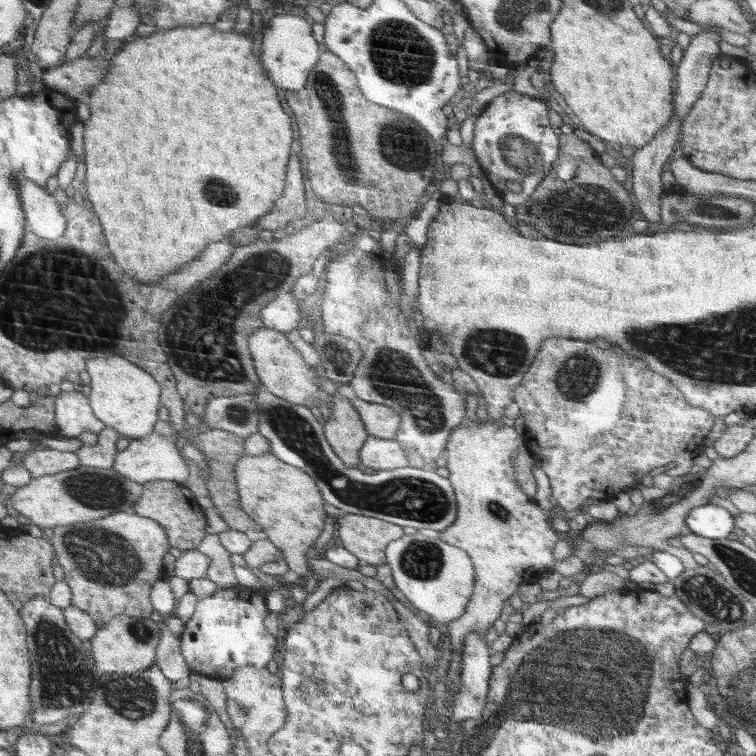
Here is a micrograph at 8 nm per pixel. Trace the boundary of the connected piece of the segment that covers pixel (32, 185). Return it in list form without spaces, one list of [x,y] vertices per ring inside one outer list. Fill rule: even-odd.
[[[21,176],[20,197],[32,232],[50,240],[62,238],[66,234],[68,217],[46,188],[42,188],[26,176]]]

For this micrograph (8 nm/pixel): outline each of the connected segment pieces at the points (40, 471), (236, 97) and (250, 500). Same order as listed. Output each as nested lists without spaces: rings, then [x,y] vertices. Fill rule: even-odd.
[[[41,447],[28,453],[23,465],[29,468],[35,479],[77,469],[82,465],[82,461],[75,452]]]
[[[212,25],[181,26],[174,30],[149,34],[123,47],[114,54],[109,73],[102,84],[96,86],[88,98],[92,118],[86,124],[86,166],[88,166],[88,192],[94,202],[94,208],[104,220],[104,230],[110,242],[110,248],[120,260],[120,264],[132,276],[146,283],[162,278],[167,274],[180,271],[184,264],[190,264],[207,250],[210,244],[222,240],[236,230],[256,222],[257,219],[271,211],[284,194],[287,186],[286,164],[292,150],[292,120],[280,108],[280,100],[276,96],[276,88],[266,80],[260,68],[261,62],[252,54],[252,42],[246,33],[232,31],[221,32]]]
[[[272,453],[246,454],[235,464],[234,471],[242,509],[261,526],[260,535],[270,539],[283,554],[290,571],[298,575],[310,573],[306,568],[306,554],[326,524],[323,496],[314,484],[314,477]]]

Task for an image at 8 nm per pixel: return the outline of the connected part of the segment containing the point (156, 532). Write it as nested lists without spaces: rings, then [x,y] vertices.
[[[128,510],[100,520],[57,526],[48,535],[56,545],[58,564],[65,569],[65,581],[74,591],[73,606],[88,612],[98,623],[99,629],[108,627],[120,615],[150,617],[154,614],[153,588],[167,578],[164,560],[173,547],[168,531],[160,521]]]

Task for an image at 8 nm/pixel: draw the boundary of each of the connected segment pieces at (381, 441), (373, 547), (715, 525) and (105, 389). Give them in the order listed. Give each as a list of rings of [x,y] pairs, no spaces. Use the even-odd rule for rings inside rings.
[[[371,434],[359,452],[359,459],[363,465],[376,470],[410,466],[399,440],[373,437]]]
[[[347,514],[336,521],[341,546],[374,566],[386,563],[386,548],[405,535],[401,526],[369,516]]]
[[[706,503],[696,507],[687,516],[690,532],[706,538],[726,538],[735,527],[735,517],[719,505]]]
[[[124,356],[94,358],[88,361],[86,375],[91,384],[89,400],[96,416],[108,427],[114,427],[124,436],[133,439],[151,435],[160,422],[160,407],[163,406],[163,385],[156,377]]]

